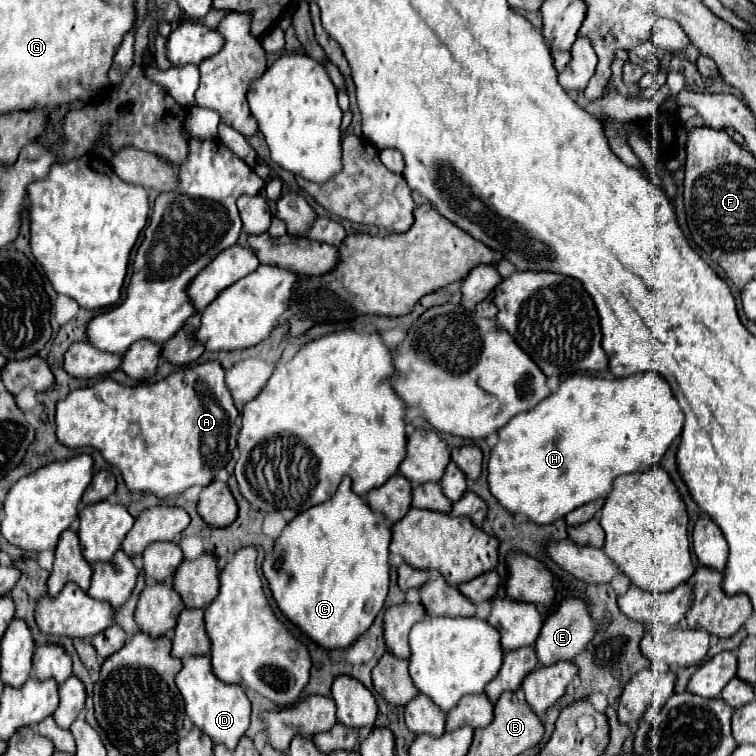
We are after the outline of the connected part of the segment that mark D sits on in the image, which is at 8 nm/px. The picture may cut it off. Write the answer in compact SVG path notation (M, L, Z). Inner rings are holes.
M190 656L184 660L182 670L176 676L176 684L184 696L186 702L186 714L194 722L196 728L200 728L204 734L208 734L214 742L226 744L228 748L236 748L238 740L244 736L244 732L250 726L250 700L244 694L242 686L236 684L224 684L222 680L216 680L212 672L210 656Z

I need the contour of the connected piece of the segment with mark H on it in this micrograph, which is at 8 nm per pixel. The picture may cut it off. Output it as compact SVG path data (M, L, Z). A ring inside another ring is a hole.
M640 372L630 378L592 378L570 376L560 388L544 398L532 412L514 416L500 428L500 442L488 460L488 486L498 502L512 514L524 514L536 524L552 524L578 506L606 498L614 478L642 472L658 464L668 446L682 432L684 414L662 376Z

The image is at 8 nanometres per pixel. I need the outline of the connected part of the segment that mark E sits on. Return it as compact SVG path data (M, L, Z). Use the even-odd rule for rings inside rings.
M566 596L562 598L560 606L544 620L540 636L536 640L536 654L542 666L550 666L558 660L572 660L574 656L578 656L580 652L586 650L586 646L592 642L596 632L596 620L592 620L588 602L580 596Z

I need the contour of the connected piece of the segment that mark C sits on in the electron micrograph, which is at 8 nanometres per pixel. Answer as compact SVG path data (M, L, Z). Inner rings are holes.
M344 476L336 494L316 508L310 508L296 516L282 530L272 554L264 560L262 570L270 584L272 596L278 608L288 616L290 622L300 626L316 644L324 648L346 648L360 634L364 634L374 622L376 614L384 606L384 598L390 586L390 524L356 494L352 494L352 482Z

